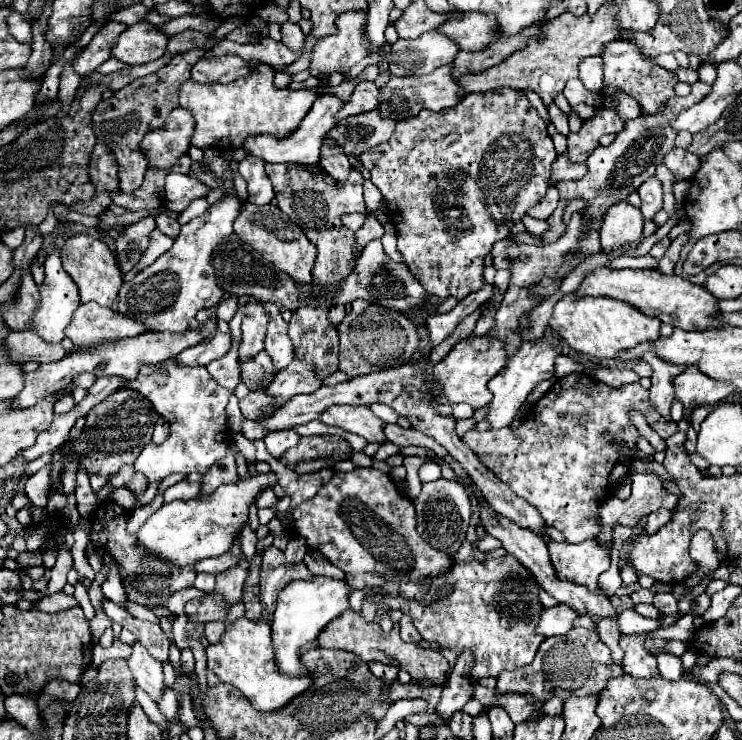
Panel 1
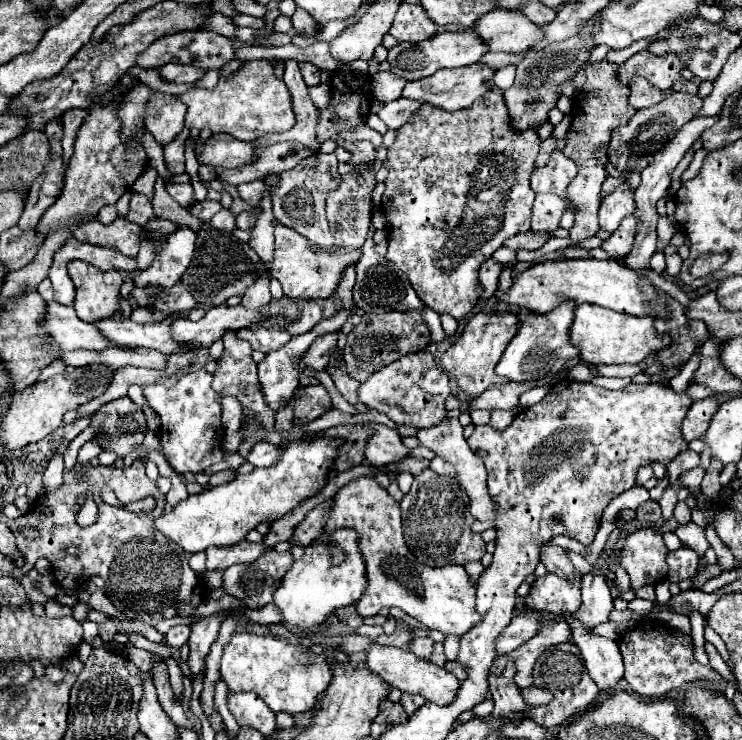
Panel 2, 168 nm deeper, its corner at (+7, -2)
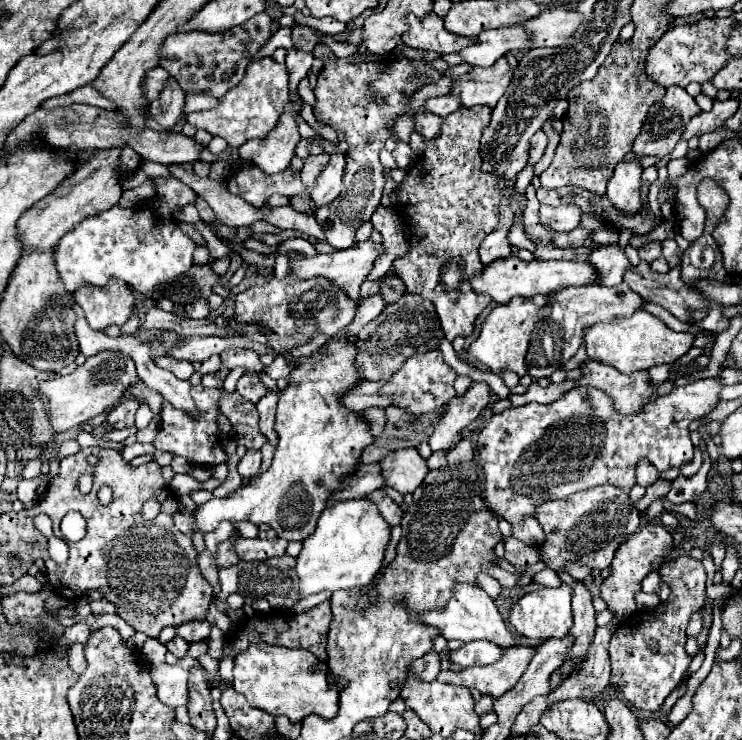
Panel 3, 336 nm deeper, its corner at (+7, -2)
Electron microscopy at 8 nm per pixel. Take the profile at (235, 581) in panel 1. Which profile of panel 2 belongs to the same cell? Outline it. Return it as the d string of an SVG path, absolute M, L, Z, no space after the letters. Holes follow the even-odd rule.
M212 614L212 616L200 618L198 622L192 624L192 634L188 638L188 646L190 646L188 666L192 670L192 676L200 674L204 670L204 656L208 654L210 644L216 640L222 620L224 620L222 616Z

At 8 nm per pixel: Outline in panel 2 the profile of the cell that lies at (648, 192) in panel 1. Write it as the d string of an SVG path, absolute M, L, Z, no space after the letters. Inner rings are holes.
M632 214L632 216L626 216L622 222L620 222L620 228L616 228L616 232L612 232L612 236L604 242L604 250L612 256L612 258L618 258L618 256L626 256L632 248L632 242L634 242L634 234L638 230L638 218Z

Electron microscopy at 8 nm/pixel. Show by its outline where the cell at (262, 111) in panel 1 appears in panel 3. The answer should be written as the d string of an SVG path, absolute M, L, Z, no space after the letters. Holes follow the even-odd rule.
M270 56L254 60L248 66L248 72L244 80L226 92L224 98L220 98L218 106L210 110L200 110L192 112L188 116L188 122L194 124L196 128L202 128L210 132L212 136L224 138L232 148L240 148L246 140L252 138L264 138L278 122L286 102L290 100L288 96L288 72L284 64L274 62Z

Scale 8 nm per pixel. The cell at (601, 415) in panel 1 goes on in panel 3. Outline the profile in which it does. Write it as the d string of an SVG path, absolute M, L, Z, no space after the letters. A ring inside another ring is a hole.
M720 376L696 380L688 386L674 388L668 396L650 400L638 414L620 416L604 392L592 386L576 386L552 404L532 402L494 414L486 428L478 434L478 452L486 474L484 500L496 516L502 516L510 524L518 524L524 520L524 516L534 516L534 510L546 500L568 498L570 494L588 490L592 486L614 484L624 492L630 492L630 488L636 484L636 462L642 458L648 458L658 470L680 468L682 464L692 462L692 440L688 424L714 410L714 406L720 402L720 390Z

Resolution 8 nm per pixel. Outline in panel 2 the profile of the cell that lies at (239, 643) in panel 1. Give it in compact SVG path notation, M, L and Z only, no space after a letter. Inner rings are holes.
M234 632L230 642L224 646L224 654L220 660L220 678L228 684L230 692L254 692L258 694L272 712L300 714L314 708L316 698L328 688L332 680L330 666L324 656L316 656L306 650L302 644L290 644L276 636L260 636L252 632Z

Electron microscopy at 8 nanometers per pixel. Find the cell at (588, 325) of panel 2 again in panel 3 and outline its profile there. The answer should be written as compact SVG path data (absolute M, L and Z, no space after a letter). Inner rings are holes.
M638 310L634 316L624 320L594 324L586 330L584 342L588 348L588 358L610 364L622 374L632 374L638 370L650 370L658 364L674 364L678 358L688 354L694 338L694 334L670 330L662 320L658 320L650 312Z

